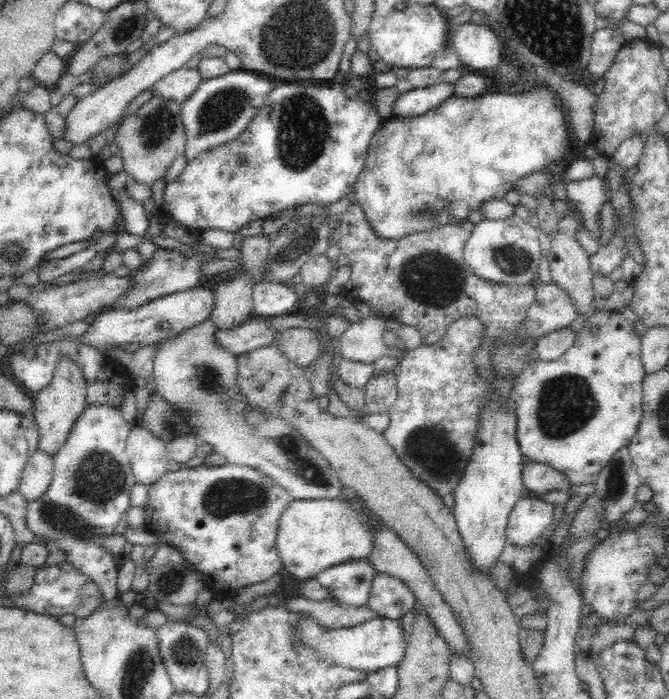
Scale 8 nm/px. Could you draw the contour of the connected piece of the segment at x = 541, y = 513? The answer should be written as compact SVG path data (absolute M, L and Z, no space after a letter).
M522 497L510 511L507 522L507 541L522 548L543 533L553 521L554 504L540 498Z

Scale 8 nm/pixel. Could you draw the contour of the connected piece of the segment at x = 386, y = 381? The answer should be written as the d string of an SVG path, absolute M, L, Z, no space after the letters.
M376 371L365 385L365 399L370 413L386 412L397 398L397 375L392 371Z

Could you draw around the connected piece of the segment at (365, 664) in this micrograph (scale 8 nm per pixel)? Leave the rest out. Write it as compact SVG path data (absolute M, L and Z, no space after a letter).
M309 614L296 626L298 639L308 645L312 651L322 655L324 659L332 659L336 663L354 669L360 669L371 673L388 666L398 666L404 656L409 637L404 633L402 625L397 620L384 617L374 617L362 624L350 626L350 628L328 628L322 626Z

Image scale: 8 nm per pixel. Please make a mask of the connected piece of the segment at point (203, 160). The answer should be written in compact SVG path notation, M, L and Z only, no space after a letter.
M276 82L270 94L266 96L264 103L259 108L254 120L248 124L248 128L242 132L238 139L232 142L215 146L214 148L201 152L197 159L192 159L182 173L174 181L165 184L163 202L160 212L171 216L176 222L187 228L199 228L202 231L208 229L220 229L226 232L238 232L242 226L246 226L252 220L267 219L273 217L277 212L286 210L293 206L308 204L329 205L338 202L340 198L347 196L355 190L355 182L358 180L361 170L364 168L367 157L367 148L373 134L380 128L381 121L374 102L364 102L359 96L348 98L342 89L342 85L330 86L302 86L300 82Z

